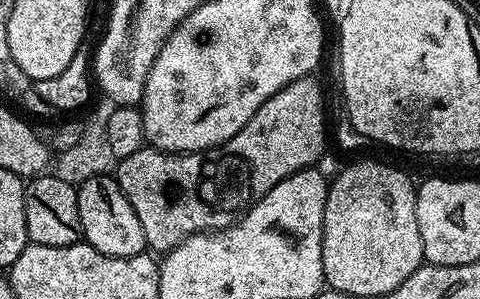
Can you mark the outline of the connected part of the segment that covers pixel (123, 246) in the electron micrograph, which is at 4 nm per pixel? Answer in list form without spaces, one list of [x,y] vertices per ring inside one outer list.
[[[115,176],[88,178],[78,185],[76,194],[78,215],[82,218],[83,240],[94,247],[94,251],[102,251],[102,255],[111,257],[133,257],[148,249],[142,223],[138,223],[138,215],[134,215],[130,199],[122,195],[122,187],[118,187]]]

